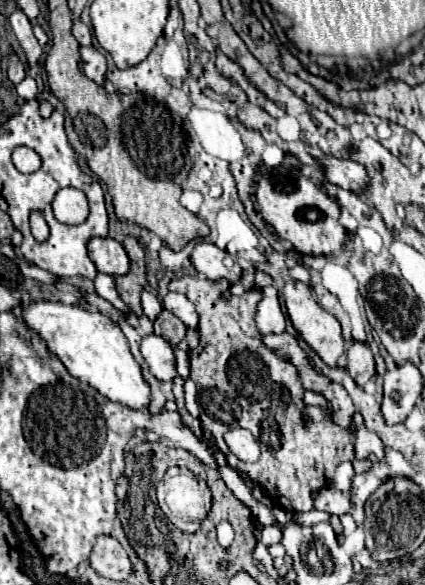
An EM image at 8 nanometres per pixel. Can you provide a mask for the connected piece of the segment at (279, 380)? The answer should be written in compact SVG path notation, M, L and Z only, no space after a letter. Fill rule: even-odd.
M200 273L174 279L168 285L170 291L184 293L200 315L200 347L190 351L190 377L198 387L200 421L204 429L212 433L228 463L266 489L282 509L290 513L310 511L312 491L328 487L330 475L336 473L340 463L356 463L354 471L364 473L370 469L372 457L356 459L356 429L340 427L332 417L328 417L326 409L306 405L302 399L304 387L294 365L264 347L262 335L254 325L256 303L262 293L252 289L240 297L224 301L220 293L226 287L230 287L228 281L208 281ZM232 427L244 427L258 439L262 449L258 463L242 463L230 453L222 435Z

